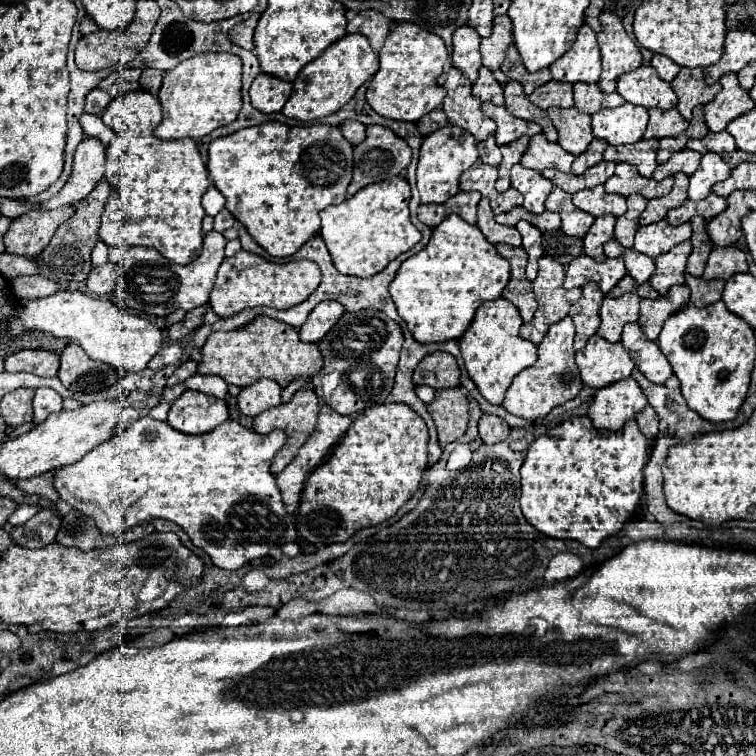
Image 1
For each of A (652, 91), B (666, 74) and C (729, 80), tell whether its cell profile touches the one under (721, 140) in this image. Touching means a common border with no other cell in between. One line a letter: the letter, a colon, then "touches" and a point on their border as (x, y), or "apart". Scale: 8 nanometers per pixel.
A: apart
B: apart
C: touches (716, 131)

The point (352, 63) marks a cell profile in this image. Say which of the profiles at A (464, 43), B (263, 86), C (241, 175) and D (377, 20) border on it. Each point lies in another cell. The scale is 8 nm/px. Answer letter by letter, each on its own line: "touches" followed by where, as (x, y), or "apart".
A: apart
B: touches (288, 97)
C: touches (312, 122)
D: touches (366, 38)

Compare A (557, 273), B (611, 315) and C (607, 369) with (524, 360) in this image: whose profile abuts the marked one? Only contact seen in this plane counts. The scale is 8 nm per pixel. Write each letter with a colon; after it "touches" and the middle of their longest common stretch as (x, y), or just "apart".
A: touches (525, 338)
B: apart
C: apart

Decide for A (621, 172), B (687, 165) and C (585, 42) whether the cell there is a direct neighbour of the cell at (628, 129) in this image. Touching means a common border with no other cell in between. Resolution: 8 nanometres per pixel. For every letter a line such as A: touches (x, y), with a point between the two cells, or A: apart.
A: apart
B: apart
C: apart

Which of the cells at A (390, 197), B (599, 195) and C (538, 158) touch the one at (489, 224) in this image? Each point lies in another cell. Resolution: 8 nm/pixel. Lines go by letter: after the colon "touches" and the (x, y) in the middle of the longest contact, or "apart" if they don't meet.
A: apart
B: apart
C: apart

